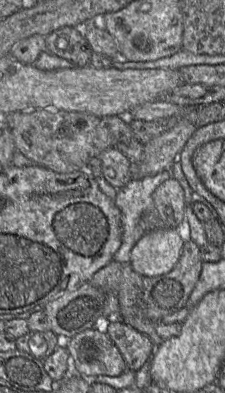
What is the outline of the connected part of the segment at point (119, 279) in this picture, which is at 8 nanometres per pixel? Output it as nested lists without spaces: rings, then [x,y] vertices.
[[[189,240],[184,243],[177,263],[168,273],[144,276],[137,273],[130,262],[121,263],[112,260],[95,272],[89,283],[117,297],[120,318],[124,315],[142,315],[149,320],[160,321],[162,317],[181,309],[186,304],[199,279],[202,264],[199,246]]]

